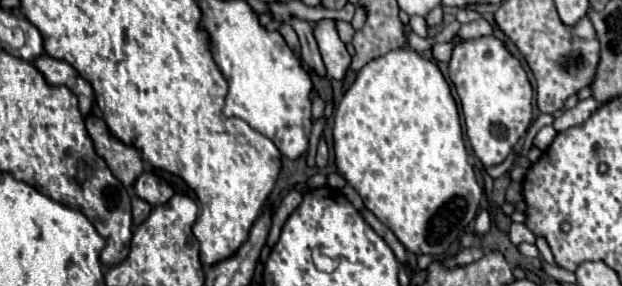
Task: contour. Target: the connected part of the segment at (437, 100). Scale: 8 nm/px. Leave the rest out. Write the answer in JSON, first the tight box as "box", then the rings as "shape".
{"box":[333,49,481,257],"shape":[[[397,49],[397,51],[389,51],[387,55],[375,59],[373,63],[367,63],[359,73],[355,83],[351,85],[351,89],[345,93],[345,97],[341,99],[341,103],[337,105],[335,117],[333,117],[333,149],[335,149],[335,165],[339,169],[339,173],[345,177],[345,181],[361,195],[365,207],[381,221],[385,223],[395,237],[403,243],[403,247],[413,253],[413,255],[431,255],[431,257],[439,257],[443,255],[461,235],[461,231],[475,219],[477,211],[479,211],[479,201],[481,201],[481,187],[475,179],[473,167],[469,165],[469,157],[465,151],[465,143],[463,143],[463,131],[461,131],[461,123],[459,123],[459,111],[455,105],[455,99],[451,97],[451,89],[445,81],[445,77],[441,75],[441,71],[437,69],[437,65],[433,61],[423,59],[419,53],[415,53],[413,49]]]}

